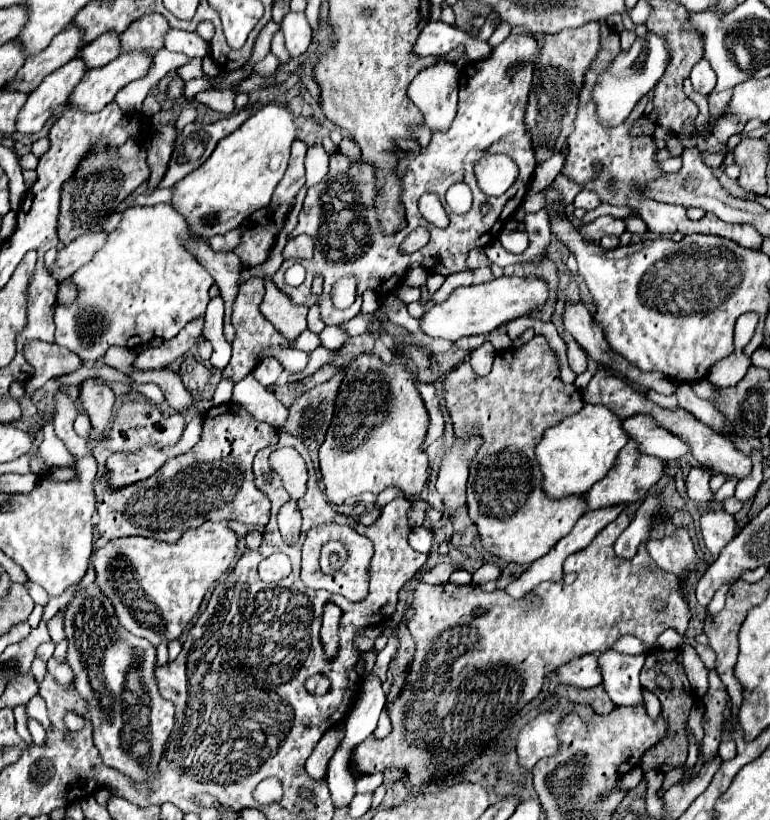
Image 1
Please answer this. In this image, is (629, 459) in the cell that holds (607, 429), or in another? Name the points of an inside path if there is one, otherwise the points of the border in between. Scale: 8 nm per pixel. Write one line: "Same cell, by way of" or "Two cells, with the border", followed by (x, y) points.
Two cells, with the border (598, 483), (610, 474), (611, 469), (613, 469), (614, 464), (618, 460), (619, 453), (622, 452), (623, 447), (626, 447), (632, 438)

